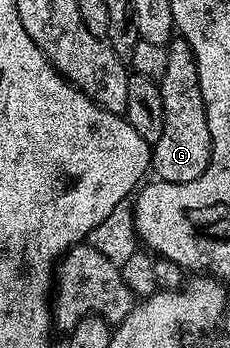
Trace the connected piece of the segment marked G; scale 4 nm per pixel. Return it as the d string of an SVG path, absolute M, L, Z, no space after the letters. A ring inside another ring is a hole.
M182 38L172 39L166 45L169 62L165 74L158 81L161 90L161 106L165 106L165 126L161 138L157 138L151 150L151 168L167 186L193 182L205 174L211 157L209 118L205 118L205 102L201 98L201 86L197 78L197 62L193 50Z

